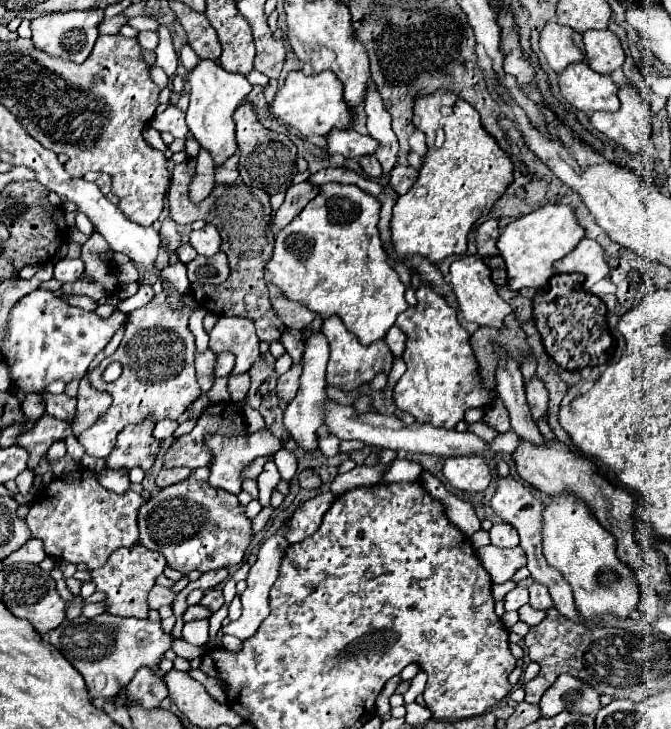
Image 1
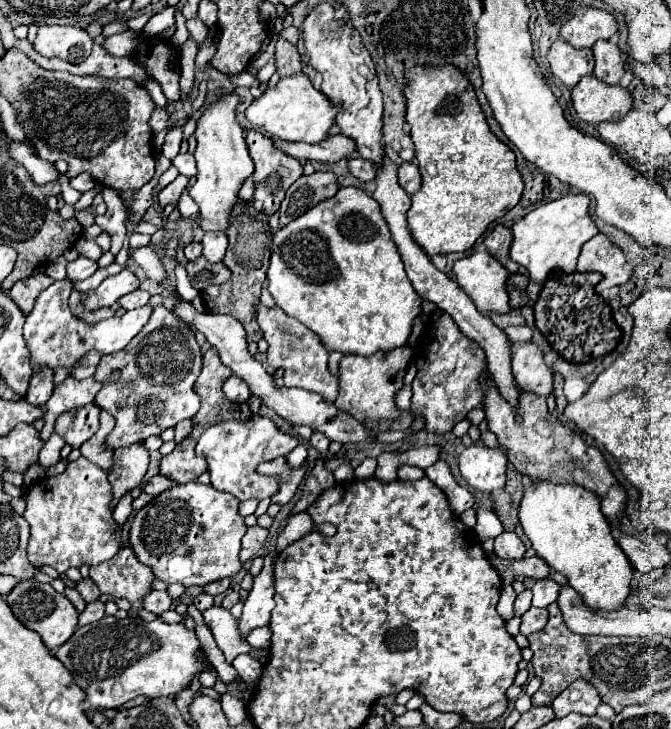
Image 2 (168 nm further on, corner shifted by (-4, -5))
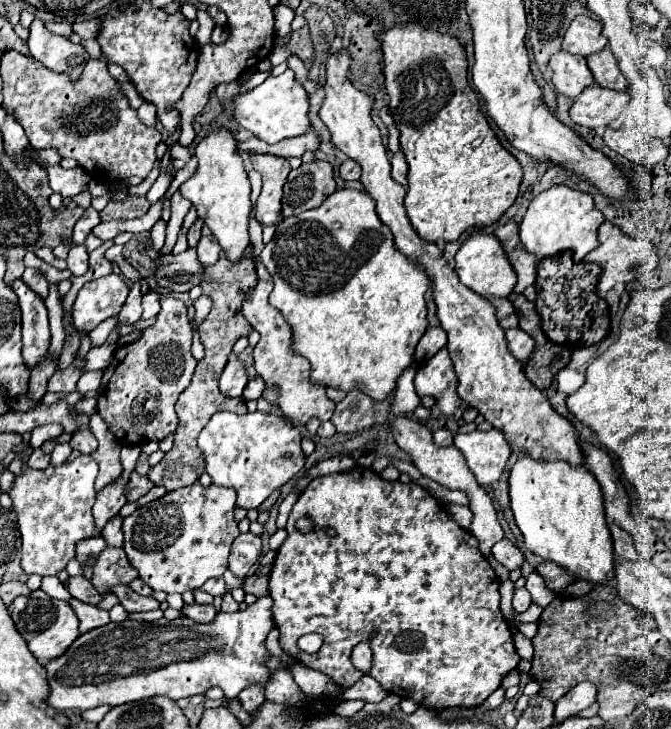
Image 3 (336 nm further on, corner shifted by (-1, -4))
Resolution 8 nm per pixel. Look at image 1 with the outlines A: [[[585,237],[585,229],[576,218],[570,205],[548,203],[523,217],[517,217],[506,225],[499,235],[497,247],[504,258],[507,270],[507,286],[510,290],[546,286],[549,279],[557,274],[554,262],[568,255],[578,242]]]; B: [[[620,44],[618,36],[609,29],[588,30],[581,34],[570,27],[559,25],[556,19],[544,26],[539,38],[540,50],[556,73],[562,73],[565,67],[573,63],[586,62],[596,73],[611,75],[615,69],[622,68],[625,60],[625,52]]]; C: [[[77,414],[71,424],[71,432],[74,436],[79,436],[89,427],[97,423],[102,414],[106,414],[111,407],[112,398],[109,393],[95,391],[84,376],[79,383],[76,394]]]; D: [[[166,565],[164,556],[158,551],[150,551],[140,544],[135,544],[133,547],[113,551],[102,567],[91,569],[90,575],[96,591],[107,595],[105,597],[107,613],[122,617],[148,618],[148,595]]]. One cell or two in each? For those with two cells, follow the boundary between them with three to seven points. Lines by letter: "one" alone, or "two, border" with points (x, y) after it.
A: one
B: two, border (583, 34), (582, 41), (585, 61)
C: one
D: one

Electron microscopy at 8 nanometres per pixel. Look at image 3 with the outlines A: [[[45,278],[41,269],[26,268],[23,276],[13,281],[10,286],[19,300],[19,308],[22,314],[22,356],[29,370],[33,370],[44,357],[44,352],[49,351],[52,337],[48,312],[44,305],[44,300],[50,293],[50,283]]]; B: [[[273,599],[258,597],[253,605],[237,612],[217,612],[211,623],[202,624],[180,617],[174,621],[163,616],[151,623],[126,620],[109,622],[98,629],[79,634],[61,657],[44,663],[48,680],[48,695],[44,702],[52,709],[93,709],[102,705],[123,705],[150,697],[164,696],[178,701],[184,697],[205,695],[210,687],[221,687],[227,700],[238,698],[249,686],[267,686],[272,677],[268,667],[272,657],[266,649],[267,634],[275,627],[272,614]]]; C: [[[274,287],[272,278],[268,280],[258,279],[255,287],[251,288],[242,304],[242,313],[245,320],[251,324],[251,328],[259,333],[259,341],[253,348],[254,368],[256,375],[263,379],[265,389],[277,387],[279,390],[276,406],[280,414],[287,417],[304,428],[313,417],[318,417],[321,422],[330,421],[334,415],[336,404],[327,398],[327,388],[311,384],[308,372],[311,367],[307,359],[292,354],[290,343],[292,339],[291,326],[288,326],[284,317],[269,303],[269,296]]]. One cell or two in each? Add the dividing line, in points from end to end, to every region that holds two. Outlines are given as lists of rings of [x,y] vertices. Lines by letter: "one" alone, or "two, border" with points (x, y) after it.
A: two, border (19, 278), (32, 289), (44, 299)
B: one
C: one

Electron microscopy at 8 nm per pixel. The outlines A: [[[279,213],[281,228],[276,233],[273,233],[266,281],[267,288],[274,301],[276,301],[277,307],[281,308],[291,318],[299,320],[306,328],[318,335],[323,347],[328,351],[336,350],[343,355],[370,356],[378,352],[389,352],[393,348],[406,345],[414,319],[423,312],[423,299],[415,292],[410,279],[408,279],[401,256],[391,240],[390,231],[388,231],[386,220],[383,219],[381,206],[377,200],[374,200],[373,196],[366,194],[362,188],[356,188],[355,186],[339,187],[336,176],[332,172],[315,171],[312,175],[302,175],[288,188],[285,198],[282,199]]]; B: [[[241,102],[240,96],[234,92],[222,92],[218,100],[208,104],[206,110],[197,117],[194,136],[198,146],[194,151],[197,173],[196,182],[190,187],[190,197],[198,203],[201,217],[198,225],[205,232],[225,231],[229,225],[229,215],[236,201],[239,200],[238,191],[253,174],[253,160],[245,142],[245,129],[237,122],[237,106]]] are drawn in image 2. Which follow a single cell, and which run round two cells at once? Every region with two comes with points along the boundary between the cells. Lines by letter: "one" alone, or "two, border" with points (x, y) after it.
A: two, border (339, 187), (333, 195), (316, 203), (302, 215), (281, 227)
B: one

